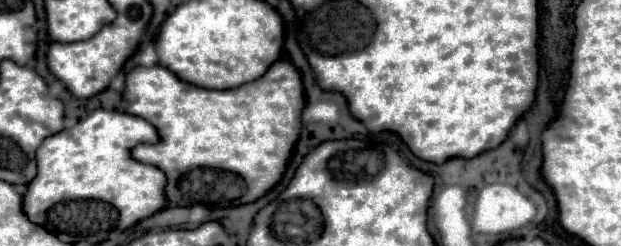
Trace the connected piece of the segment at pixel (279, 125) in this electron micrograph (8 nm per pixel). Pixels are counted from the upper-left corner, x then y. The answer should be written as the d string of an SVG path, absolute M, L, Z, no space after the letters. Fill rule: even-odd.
M277 61L265 73L265 77L247 83L239 89L215 91L195 87L191 83L183 83L173 71L163 65L155 67L135 67L127 73L127 89L125 101L129 107L125 113L143 117L161 133L161 143L157 145L137 145L133 149L133 157L141 163L149 163L165 171L167 183L167 199L171 203L201 203L201 205L247 205L261 199L269 193L281 179L289 163L289 155L295 149L295 143L301 133L301 113L307 107L303 81L299 69L291 61Z

